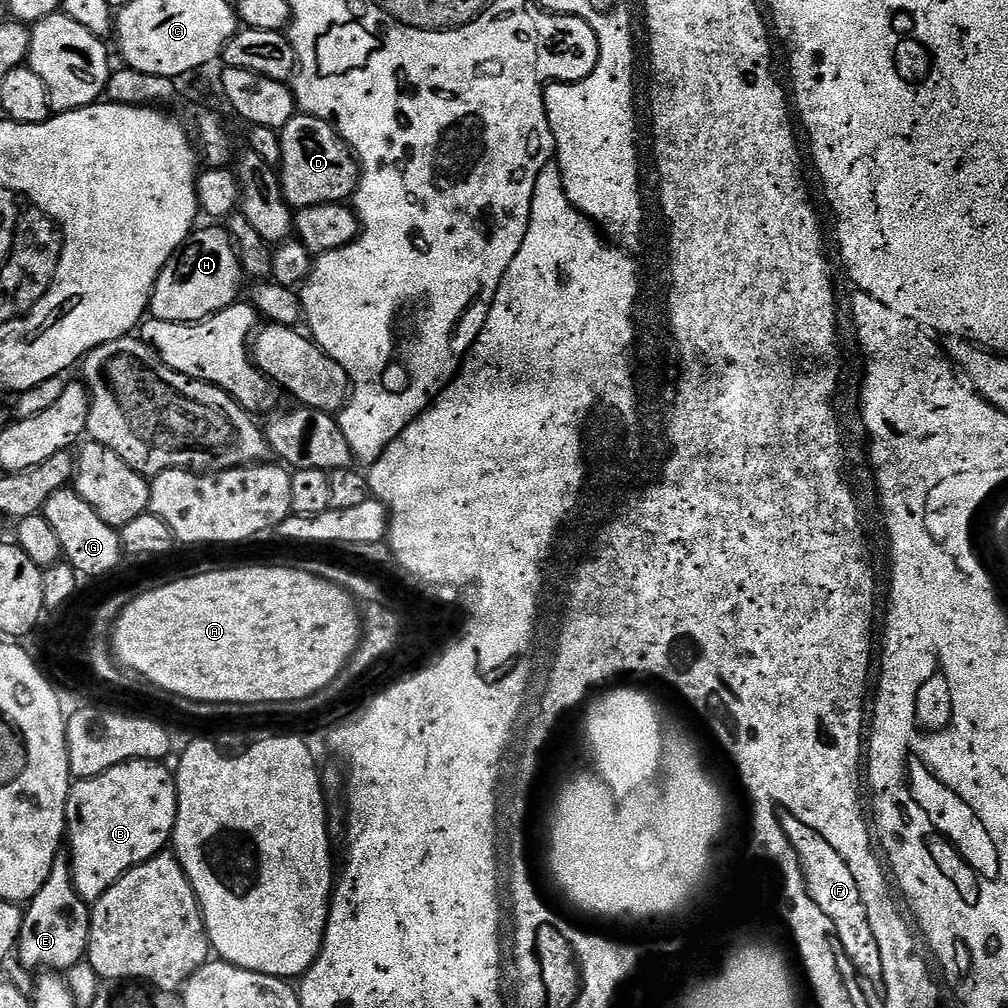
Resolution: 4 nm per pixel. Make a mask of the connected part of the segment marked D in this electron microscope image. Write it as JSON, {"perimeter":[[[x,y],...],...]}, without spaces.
{"perimeter":[[[297,114],[284,128],[279,129],[282,158],[278,165],[284,198],[293,209],[319,204],[338,204],[347,201],[356,191],[362,175],[351,148],[345,144],[332,125],[313,116]]]}

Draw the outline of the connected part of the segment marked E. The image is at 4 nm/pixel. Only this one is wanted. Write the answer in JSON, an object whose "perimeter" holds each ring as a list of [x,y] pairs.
{"perimeter":[[[67,855],[57,856],[50,870],[50,878],[46,878],[46,886],[38,890],[33,900],[27,901],[23,914],[24,921],[18,945],[18,959],[23,968],[44,968],[40,970],[64,974],[85,959],[92,917],[89,905],[85,904],[76,892],[72,881],[72,865]]]}

